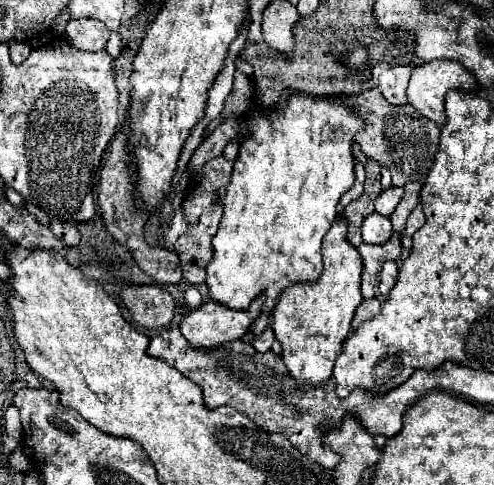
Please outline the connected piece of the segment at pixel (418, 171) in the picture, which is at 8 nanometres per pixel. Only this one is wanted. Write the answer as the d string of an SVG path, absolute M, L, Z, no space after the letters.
M376 88L356 94L354 98L350 98L350 104L358 108L362 120L366 122L364 132L358 132L356 142L360 144L366 156L374 158L380 166L392 172L392 186L406 186L408 182L422 182L438 152L438 138L440 138L438 124L422 116L410 104L404 104L404 106L388 104Z

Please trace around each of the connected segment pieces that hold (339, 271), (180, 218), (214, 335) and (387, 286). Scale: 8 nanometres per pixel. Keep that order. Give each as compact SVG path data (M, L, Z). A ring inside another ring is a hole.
M338 214L334 226L330 228L330 232L326 234L324 242L322 242L322 254L324 254L324 270L318 276L318 280L314 282L298 282L296 286L288 286L274 310L272 310L272 328L276 338L282 342L282 358L284 364L290 372L290 376L298 382L312 382L312 384L324 384L330 376L332 376L332 366L336 356L342 350L342 342L346 340L348 332L350 332L350 320L354 316L354 310L360 306L362 292L360 292L360 282L362 282L362 258L358 254L358 250L348 242L346 238L346 230L348 230L348 222L346 218L342 218Z
M180 206L180 208L176 210L176 214L174 214L174 218L172 218L170 226L168 226L168 230L166 230L166 236L164 236L164 246L166 246L168 250L174 250L174 242L176 242L182 234L186 234L188 230L190 230L190 224L186 222L184 208Z
M260 294L250 304L250 308L234 310L226 308L220 302L210 300L180 322L180 332L188 338L192 346L204 346L204 348L218 346L234 338L242 338L256 322L254 318L262 314L264 302L266 296Z
M386 260L384 266L382 266L382 272L380 272L380 284L378 284L382 296L386 296L386 294L392 290L392 286L396 284L396 274L398 274L396 262L394 262L394 260Z

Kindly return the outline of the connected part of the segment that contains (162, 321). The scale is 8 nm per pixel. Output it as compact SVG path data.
M130 286L120 292L120 300L134 318L134 322L146 330L166 328L176 312L174 298L158 286Z

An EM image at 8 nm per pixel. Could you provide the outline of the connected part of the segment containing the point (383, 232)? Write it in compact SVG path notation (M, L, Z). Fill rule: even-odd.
M374 212L366 216L362 224L362 238L366 244L384 244L386 240L392 238L392 224L390 218Z

